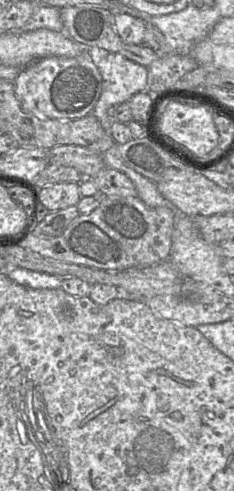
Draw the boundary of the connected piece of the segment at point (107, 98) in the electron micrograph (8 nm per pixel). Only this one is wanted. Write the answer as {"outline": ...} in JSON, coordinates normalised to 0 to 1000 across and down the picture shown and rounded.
{"outline":[[[385,96],[380,108],[402,134],[440,149],[449,161],[432,196],[385,232],[423,240],[440,261],[466,267],[479,248],[457,236],[457,222],[615,185],[632,141],[509,108],[419,96]]]}

